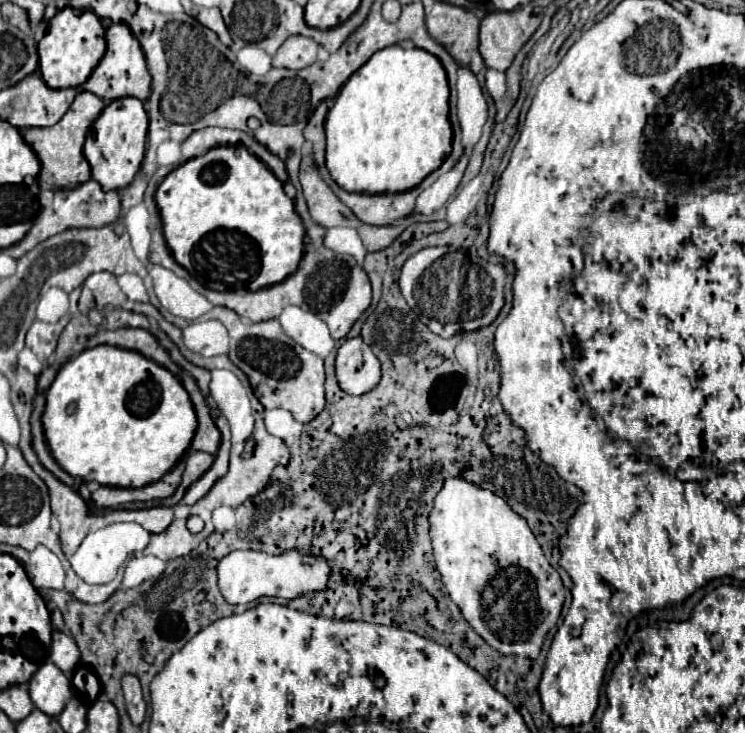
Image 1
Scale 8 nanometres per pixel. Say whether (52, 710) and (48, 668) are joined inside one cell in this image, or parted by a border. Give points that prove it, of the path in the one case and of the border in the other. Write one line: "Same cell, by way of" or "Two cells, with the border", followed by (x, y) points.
Same cell, by way of (40, 704)

